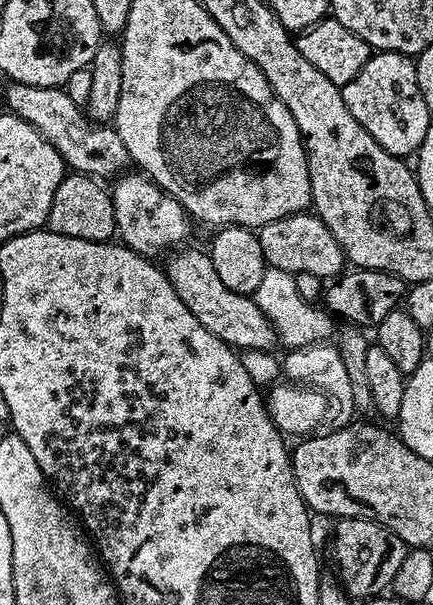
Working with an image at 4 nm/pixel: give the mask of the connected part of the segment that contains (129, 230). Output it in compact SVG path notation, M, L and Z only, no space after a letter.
M139 170L120 175L114 184L115 188L110 189L111 201L115 230L122 243L148 258L159 258L155 256L161 255L162 252L170 253L184 243L182 240L187 236L189 213L179 205L175 196L170 196L150 176Z

